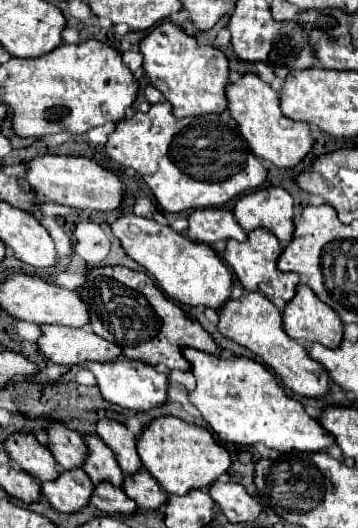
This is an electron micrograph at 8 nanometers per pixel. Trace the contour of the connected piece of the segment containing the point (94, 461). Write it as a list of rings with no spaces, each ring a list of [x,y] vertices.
[[[95,433],[93,435],[83,435],[83,441],[87,445],[83,471],[89,475],[93,485],[109,481],[115,487],[121,487],[123,471],[117,465],[115,457],[113,457],[113,451]]]

